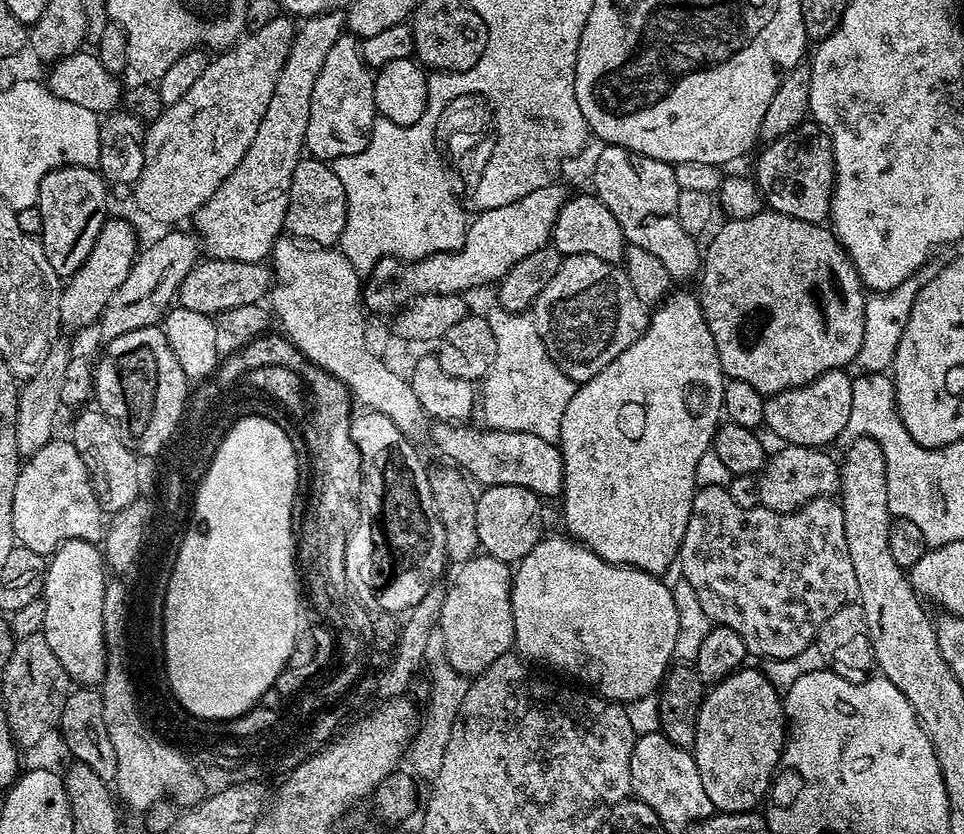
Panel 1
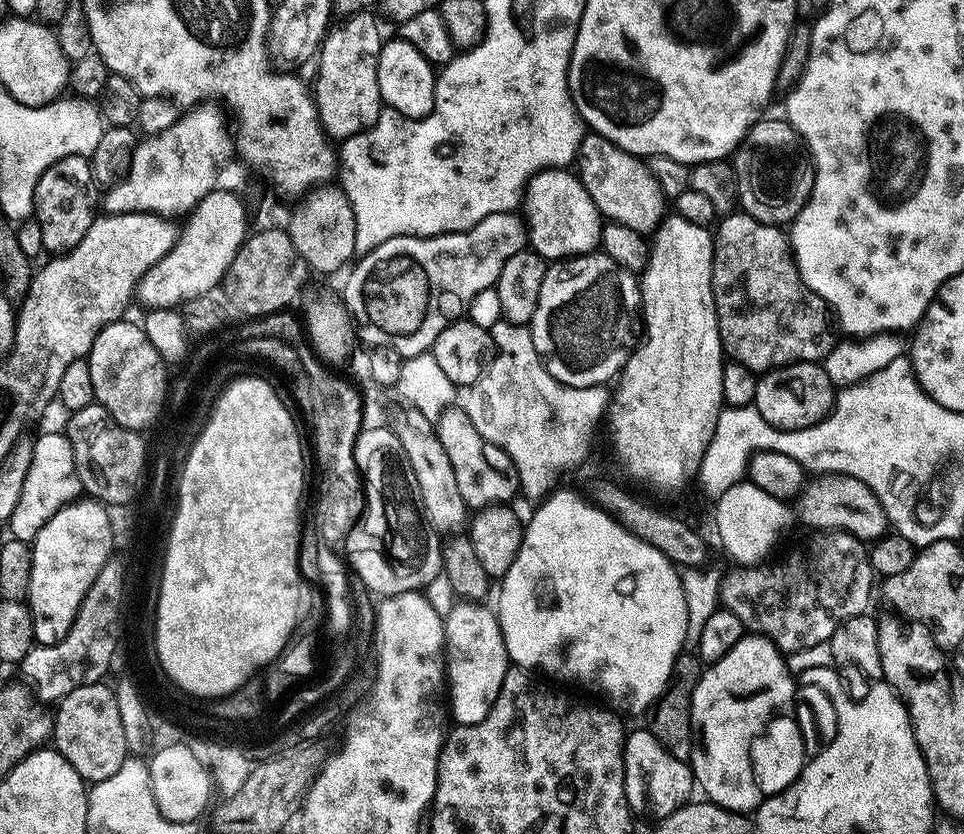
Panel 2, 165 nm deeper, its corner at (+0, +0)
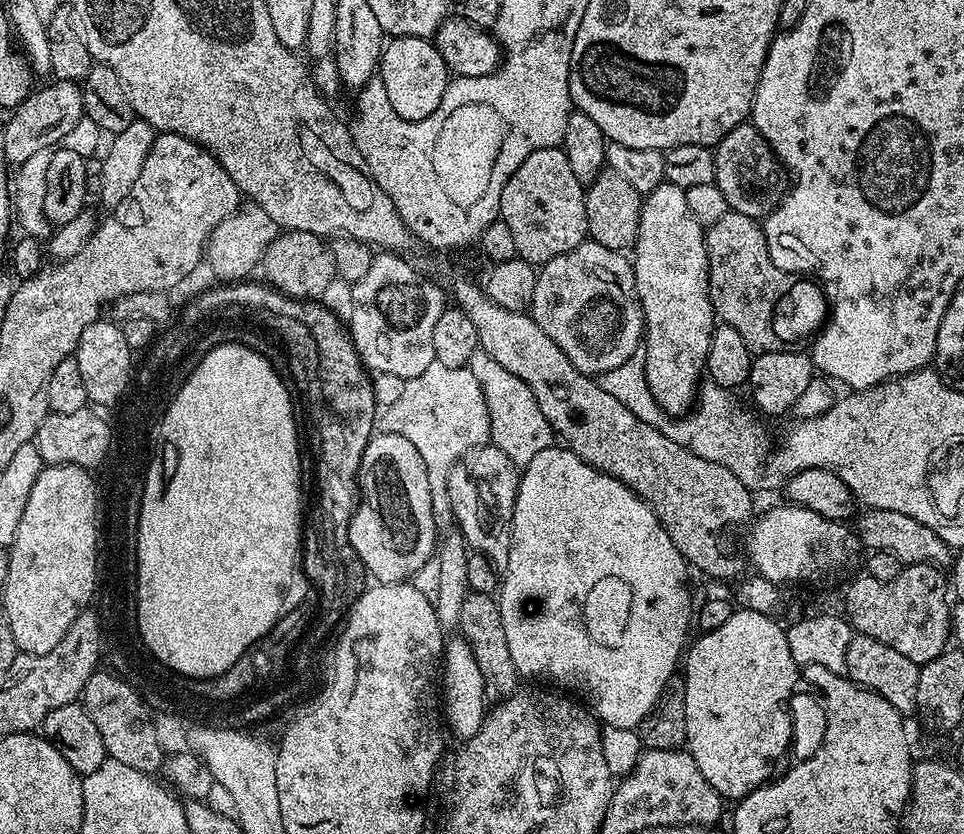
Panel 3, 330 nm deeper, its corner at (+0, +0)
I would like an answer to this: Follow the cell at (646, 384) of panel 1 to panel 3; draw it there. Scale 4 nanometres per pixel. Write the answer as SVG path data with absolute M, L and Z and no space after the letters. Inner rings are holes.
M663 182L643 197L635 252L636 289L646 329L646 380L665 412L679 417L697 399L712 330L718 323L708 293L706 232L686 207L684 189Z

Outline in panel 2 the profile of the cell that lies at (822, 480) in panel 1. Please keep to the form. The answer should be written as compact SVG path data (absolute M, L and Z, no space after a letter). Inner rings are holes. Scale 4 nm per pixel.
M820 474L809 479L794 501L794 512L799 523L801 520L809 524L812 530L849 532L854 534L854 538L865 542L879 540L890 528L886 510L882 502L878 502L874 490L853 476Z

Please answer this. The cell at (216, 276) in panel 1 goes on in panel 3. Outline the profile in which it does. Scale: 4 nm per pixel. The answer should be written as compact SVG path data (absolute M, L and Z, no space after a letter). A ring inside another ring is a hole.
M281 231L270 242L270 246L264 252L260 260L259 271L264 272L263 279L278 292L286 296L293 296L295 300L314 300L323 297L323 292L332 284L332 279L337 279L336 262L332 256L332 249L321 237L312 232Z

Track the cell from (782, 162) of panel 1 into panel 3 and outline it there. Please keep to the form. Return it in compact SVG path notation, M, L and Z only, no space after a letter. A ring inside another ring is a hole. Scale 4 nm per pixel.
M750 122L734 126L730 134L726 134L715 145L716 161L714 162L714 174L718 190L726 198L729 209L738 214L767 217L768 213L780 203L785 191L785 169L770 145L762 138L760 131Z

